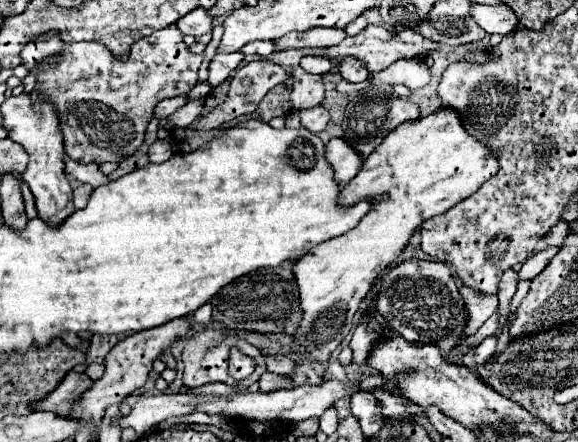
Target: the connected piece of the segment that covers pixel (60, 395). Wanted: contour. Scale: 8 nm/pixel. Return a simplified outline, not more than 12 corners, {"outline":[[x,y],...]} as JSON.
{"outline":[[82,372],[64,382],[36,404],[36,410],[68,416],[82,392],[94,384]]}

